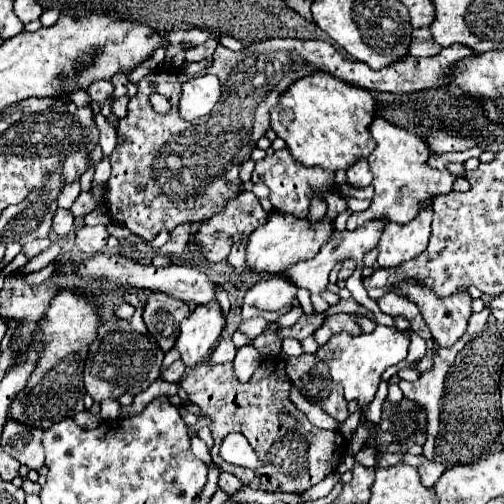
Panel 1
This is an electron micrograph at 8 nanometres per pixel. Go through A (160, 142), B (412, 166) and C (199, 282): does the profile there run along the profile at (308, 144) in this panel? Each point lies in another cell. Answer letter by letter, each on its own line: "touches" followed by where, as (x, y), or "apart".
A: touches (310, 73)
B: touches (371, 135)
C: apart

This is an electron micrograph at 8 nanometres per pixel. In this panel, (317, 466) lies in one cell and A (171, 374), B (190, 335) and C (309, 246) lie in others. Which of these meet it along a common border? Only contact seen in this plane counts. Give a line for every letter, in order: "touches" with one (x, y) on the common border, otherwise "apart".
A: touches (183, 374)
B: touches (198, 363)
C: apart

